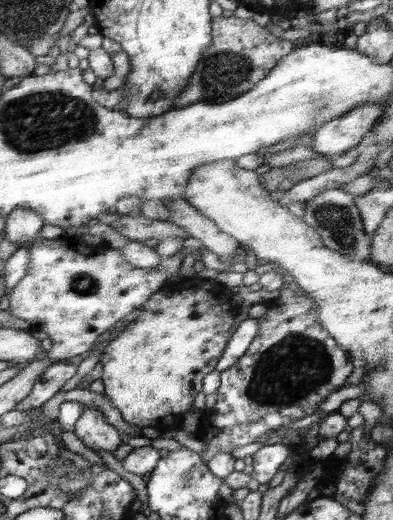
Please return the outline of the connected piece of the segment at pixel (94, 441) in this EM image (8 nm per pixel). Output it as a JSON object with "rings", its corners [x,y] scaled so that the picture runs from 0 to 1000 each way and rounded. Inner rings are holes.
{"rings":[[[216,785],[188,821],[196,840],[219,860],[237,867],[280,867],[288,871],[308,852],[310,835],[270,808],[260,790]]]}

